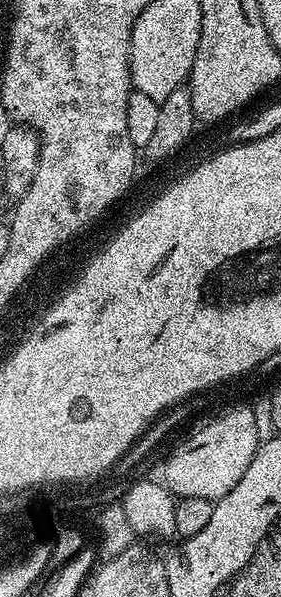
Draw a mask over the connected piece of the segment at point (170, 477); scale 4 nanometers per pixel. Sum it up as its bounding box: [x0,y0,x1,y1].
[163,406,259,501]

